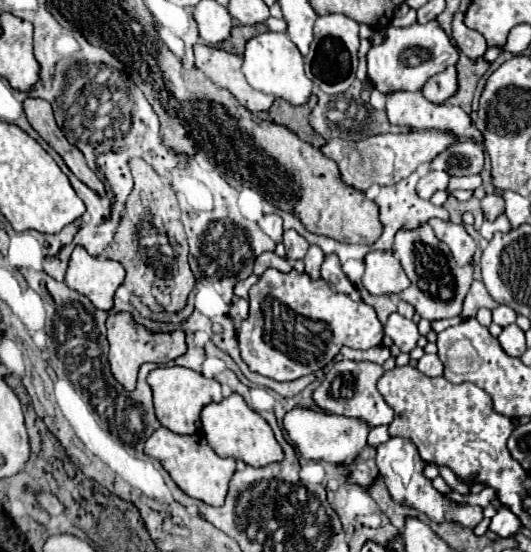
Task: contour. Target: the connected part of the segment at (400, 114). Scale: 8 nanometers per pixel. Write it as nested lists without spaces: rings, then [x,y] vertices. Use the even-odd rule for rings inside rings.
[[[398,91],[386,95],[386,113],[394,125],[408,125],[412,129],[438,129],[454,133],[456,137],[474,137],[482,141],[482,135],[472,127],[472,119],[458,105],[434,105],[426,101],[420,91]]]

